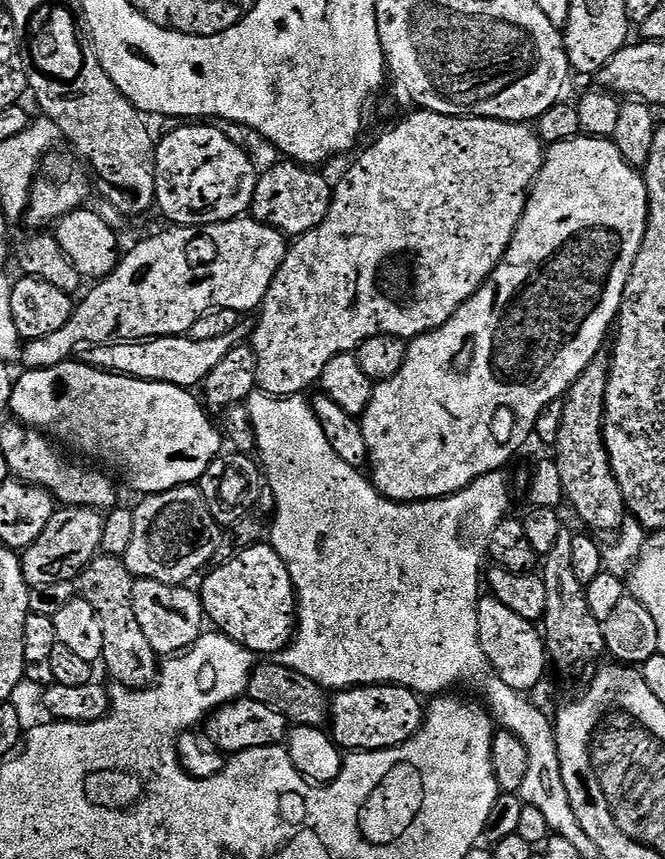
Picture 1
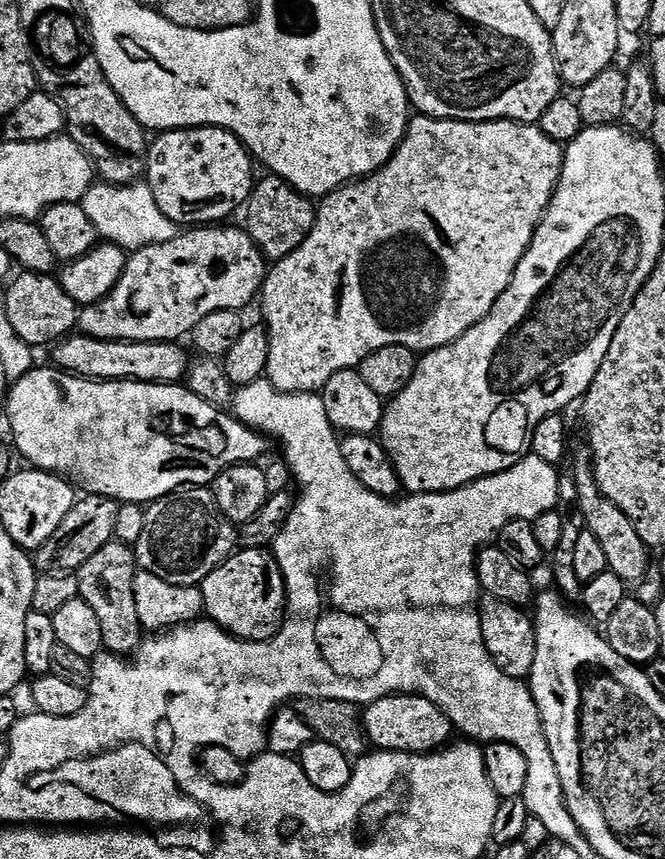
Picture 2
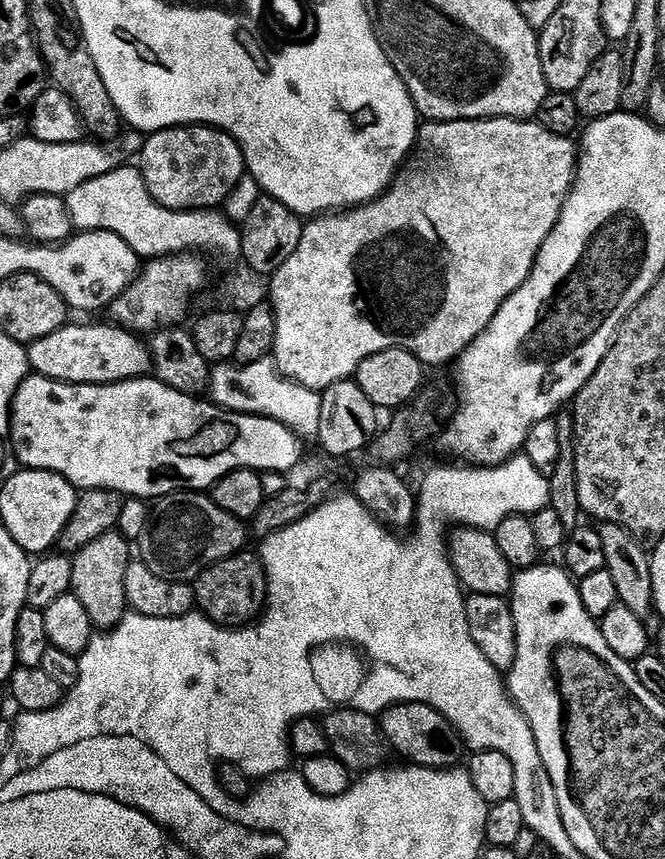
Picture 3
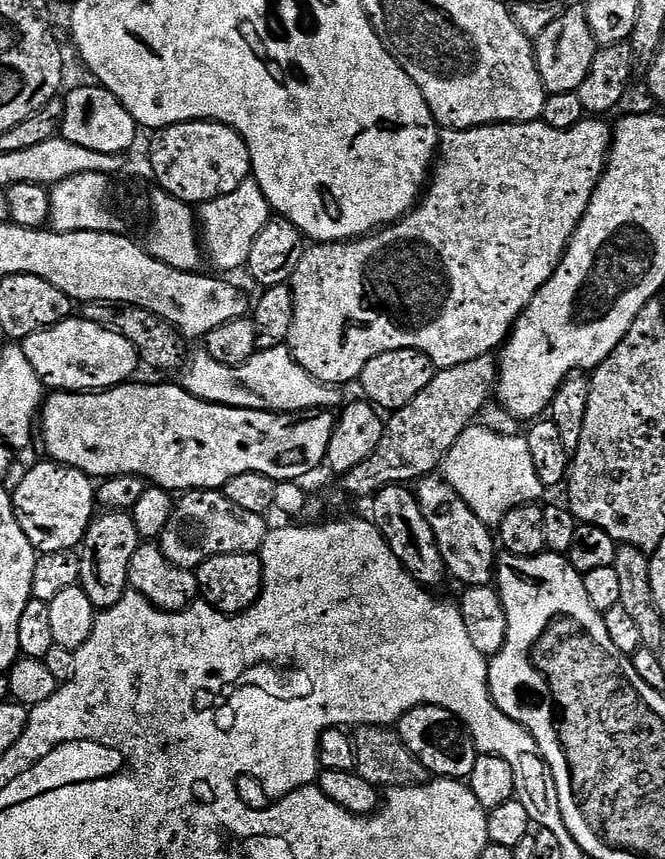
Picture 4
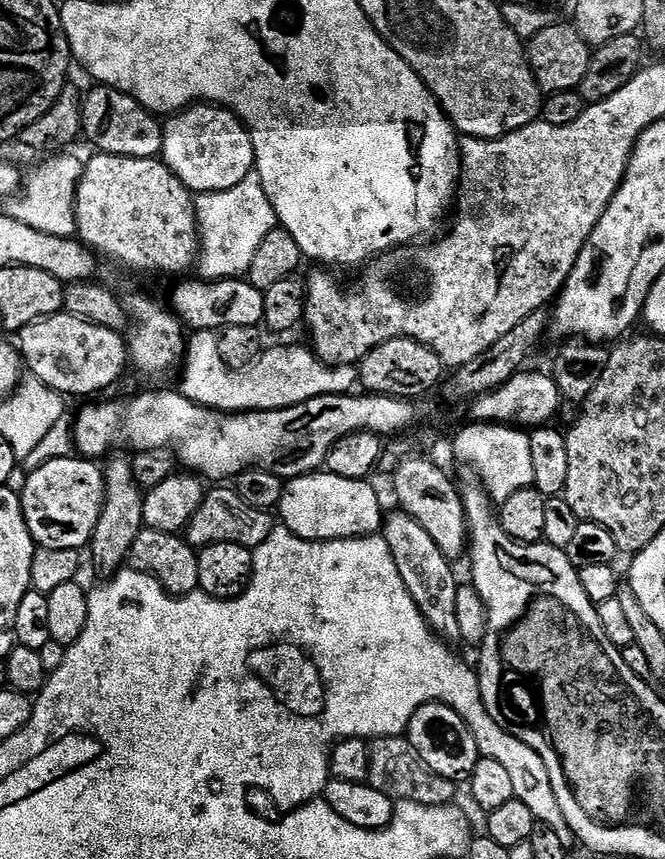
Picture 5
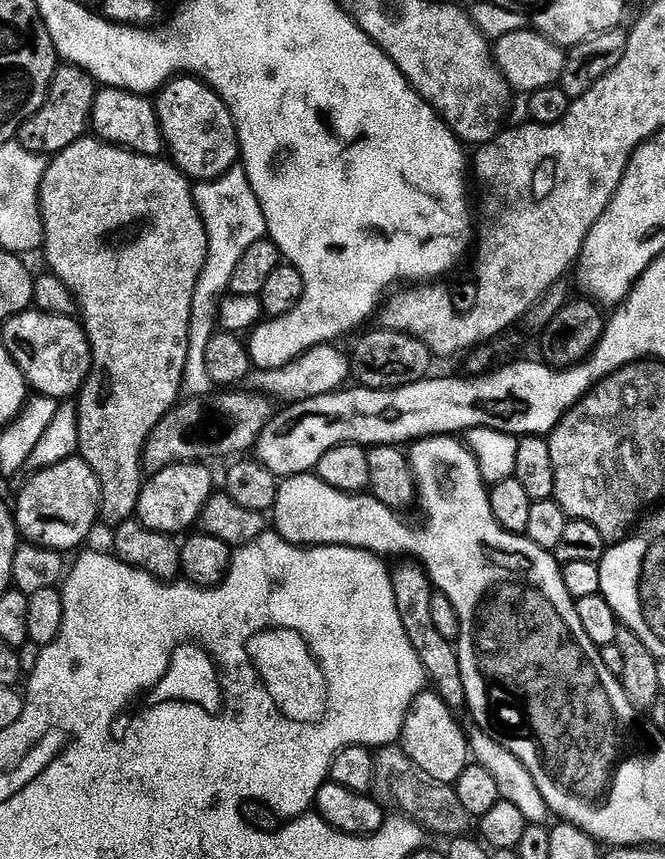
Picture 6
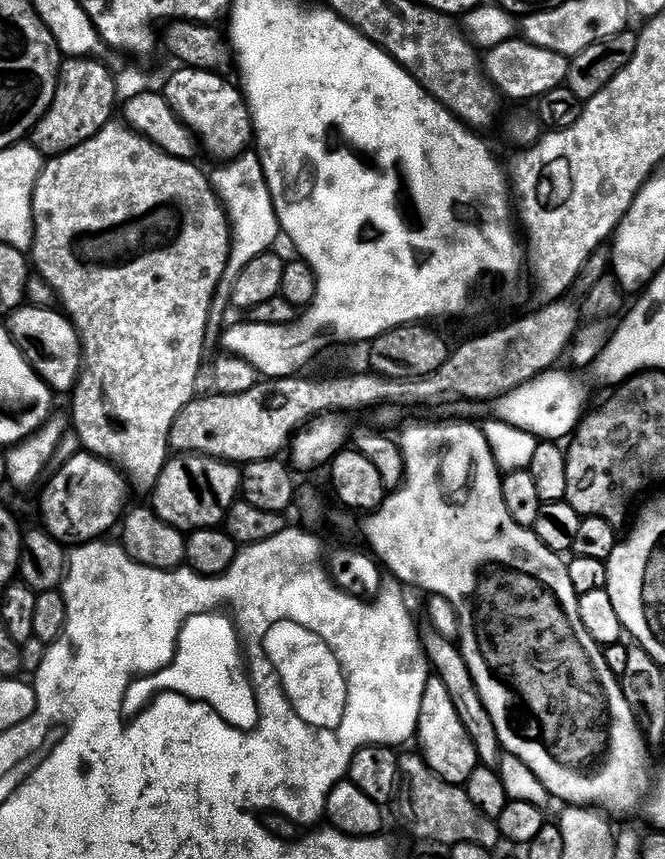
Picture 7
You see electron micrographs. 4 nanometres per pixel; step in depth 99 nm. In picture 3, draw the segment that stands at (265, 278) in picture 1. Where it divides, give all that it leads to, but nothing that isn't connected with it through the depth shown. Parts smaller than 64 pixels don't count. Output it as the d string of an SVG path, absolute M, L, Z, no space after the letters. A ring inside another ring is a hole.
M181 254L145 263L132 284L110 306L111 319L119 327L137 334L153 334L183 325L192 308L192 299L208 284L208 268L199 259L203 260L196 254Z

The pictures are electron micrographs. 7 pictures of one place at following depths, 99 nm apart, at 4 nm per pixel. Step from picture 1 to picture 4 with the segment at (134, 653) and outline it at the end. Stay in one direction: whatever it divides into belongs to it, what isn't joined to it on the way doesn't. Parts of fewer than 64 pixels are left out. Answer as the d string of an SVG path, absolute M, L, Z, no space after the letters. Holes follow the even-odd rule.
M101 511L88 525L79 548L75 549L80 571L79 588L90 598L92 607L103 610L114 606L129 591L128 563L140 547L142 537L128 512Z

